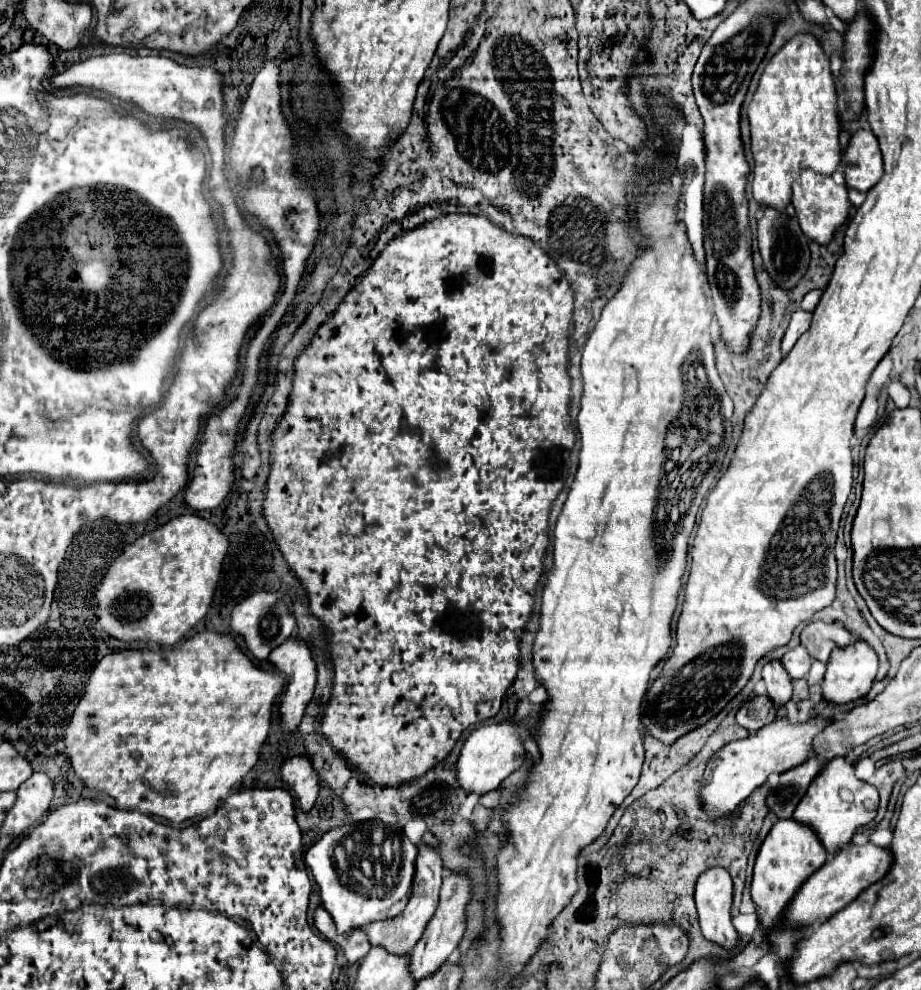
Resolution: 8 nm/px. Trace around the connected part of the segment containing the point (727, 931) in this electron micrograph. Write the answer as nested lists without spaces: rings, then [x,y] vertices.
[[[709,869],[699,877],[695,903],[703,937],[727,951],[733,951],[739,941],[739,933],[731,923],[731,899],[733,881],[725,869]]]

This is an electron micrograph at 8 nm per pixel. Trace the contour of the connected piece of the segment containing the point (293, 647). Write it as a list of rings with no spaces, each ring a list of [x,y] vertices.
[[[293,637],[289,641],[285,641],[283,645],[279,645],[277,649],[273,649],[273,653],[267,657],[267,661],[275,669],[279,669],[287,679],[285,689],[281,693],[279,715],[281,715],[281,731],[283,733],[293,733],[297,729],[297,725],[301,723],[301,717],[303,717],[303,711],[305,711],[307,703],[313,697],[313,689],[315,689],[315,681],[317,681],[317,665],[311,659],[311,651],[309,651],[307,643],[301,641],[301,639],[293,639]]]

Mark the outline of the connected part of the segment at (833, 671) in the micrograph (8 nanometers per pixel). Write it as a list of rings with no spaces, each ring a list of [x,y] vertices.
[[[855,641],[845,649],[837,649],[837,653],[833,653],[831,661],[827,663],[827,673],[823,681],[823,699],[827,703],[837,703],[837,705],[863,699],[875,681],[877,669],[879,669],[879,659],[865,641]]]

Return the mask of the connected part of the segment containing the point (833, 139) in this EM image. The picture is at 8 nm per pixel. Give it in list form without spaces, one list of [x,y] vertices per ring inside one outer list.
[[[797,33],[767,63],[747,111],[751,123],[751,151],[755,161],[755,173],[753,173],[755,201],[783,211],[791,201],[791,183],[801,169],[811,167],[821,175],[831,175],[837,169],[841,159],[841,123],[837,117],[835,91],[837,89],[829,67],[829,57],[825,55],[821,43],[811,33]]]

